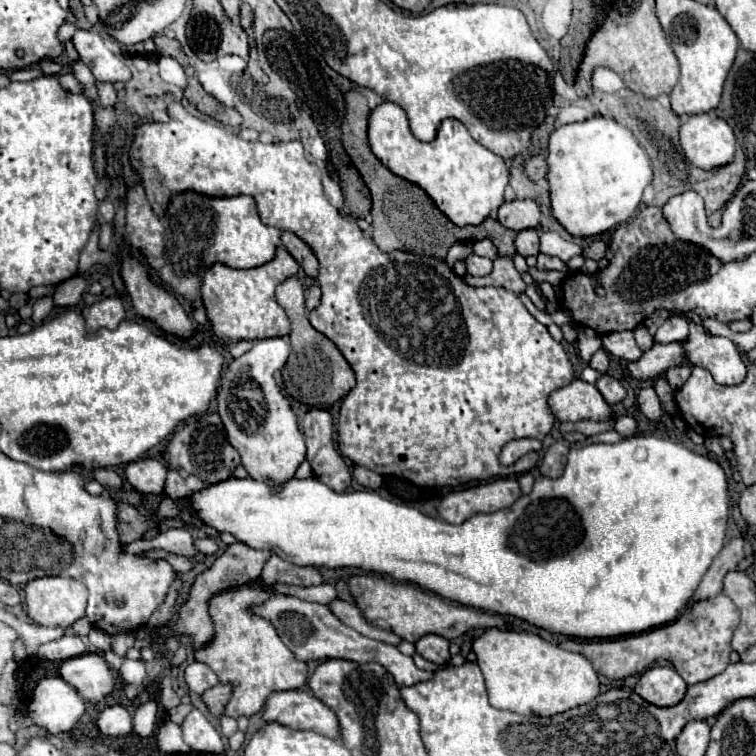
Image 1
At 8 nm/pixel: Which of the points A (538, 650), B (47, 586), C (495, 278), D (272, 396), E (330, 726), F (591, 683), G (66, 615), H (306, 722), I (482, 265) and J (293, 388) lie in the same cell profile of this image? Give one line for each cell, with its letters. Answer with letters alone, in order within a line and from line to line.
A F
B G
C
D
E H
I
J

